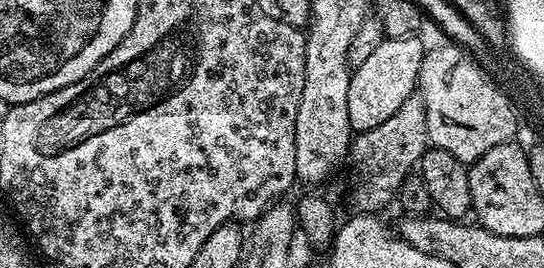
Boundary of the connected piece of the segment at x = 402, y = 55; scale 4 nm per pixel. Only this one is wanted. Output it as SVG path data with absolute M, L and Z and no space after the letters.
M420 37L384 38L367 56L367 60L356 63L349 76L347 88L347 112L349 113L349 129L353 132L379 128L383 120L391 120L399 108L403 108L403 100L407 100L418 89L421 81L421 65L427 53L427 46L420 42Z

